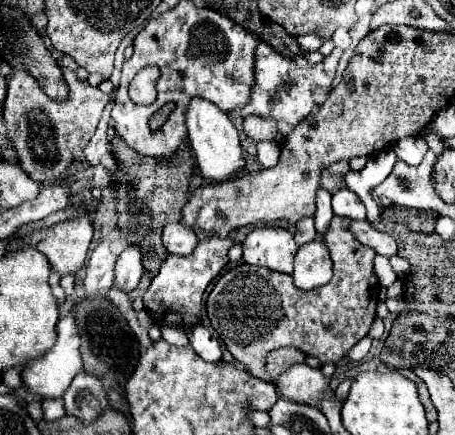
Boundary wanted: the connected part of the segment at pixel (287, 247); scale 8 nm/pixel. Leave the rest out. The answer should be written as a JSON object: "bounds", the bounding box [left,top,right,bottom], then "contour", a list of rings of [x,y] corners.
{"bounds":[243,228,297,274],"contour":[[[257,228],[243,242],[243,260],[251,266],[265,266],[269,270],[291,274],[297,248],[289,230]]]}

